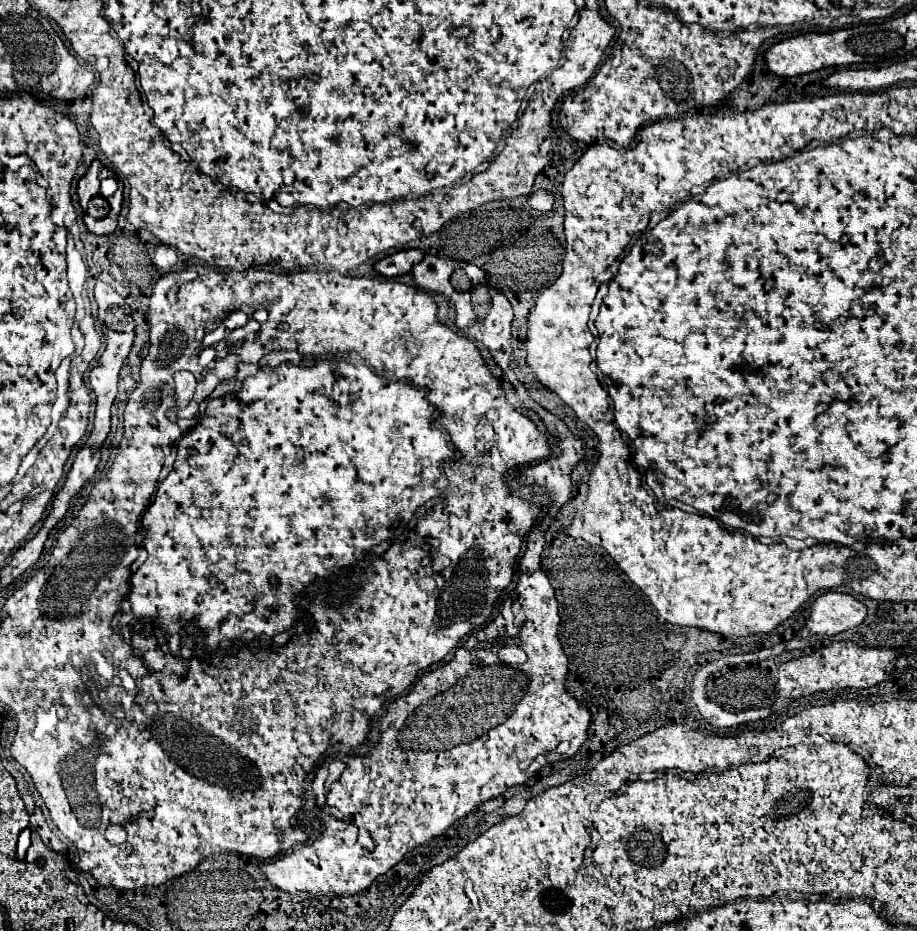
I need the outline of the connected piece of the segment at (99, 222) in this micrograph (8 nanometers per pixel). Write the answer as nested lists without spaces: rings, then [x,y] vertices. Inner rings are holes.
[[[108,213],[104,219],[94,219],[94,233],[96,235],[110,235],[116,229],[118,213]]]

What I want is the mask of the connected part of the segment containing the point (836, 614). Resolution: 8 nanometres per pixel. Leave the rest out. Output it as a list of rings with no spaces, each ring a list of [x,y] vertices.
[[[828,591],[812,603],[804,629],[820,637],[832,637],[846,629],[858,627],[866,619],[866,613],[866,605],[852,595]]]

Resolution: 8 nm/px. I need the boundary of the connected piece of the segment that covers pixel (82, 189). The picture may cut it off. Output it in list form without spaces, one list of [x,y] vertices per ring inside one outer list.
[[[92,161],[90,169],[86,171],[86,175],[78,181],[78,197],[80,197],[80,205],[82,209],[88,209],[88,201],[98,195],[98,187],[100,181],[104,177],[112,177],[114,171],[110,171],[108,167],[104,167],[100,161]]]

